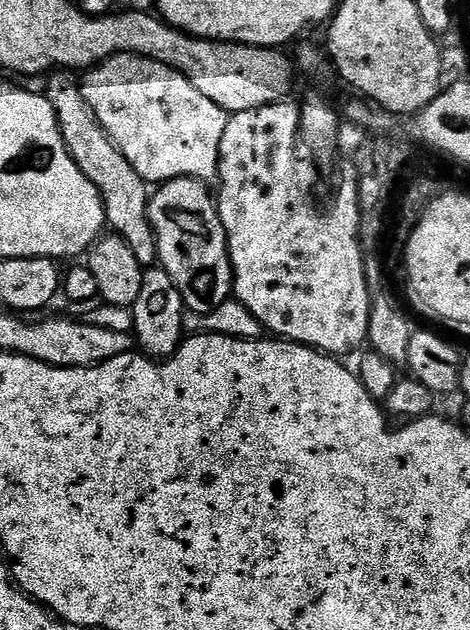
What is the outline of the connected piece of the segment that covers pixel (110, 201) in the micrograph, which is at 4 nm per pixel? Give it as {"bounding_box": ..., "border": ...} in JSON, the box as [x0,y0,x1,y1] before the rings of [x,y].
{"bounding_box":[46,72,157,268],"border":[[[52,72],[47,75],[48,90],[46,97],[48,103],[54,108],[56,119],[62,132],[62,140],[78,168],[98,188],[100,199],[104,201],[104,216],[111,233],[116,234],[126,244],[130,244],[130,252],[138,264],[145,268],[157,265],[156,234],[152,231],[152,225],[148,219],[148,203],[150,201],[150,186],[144,181],[138,172],[122,156],[122,152],[112,143],[112,138],[102,128],[102,124],[96,119],[96,114],[86,104],[86,96],[81,83],[76,82],[71,73]]]}

